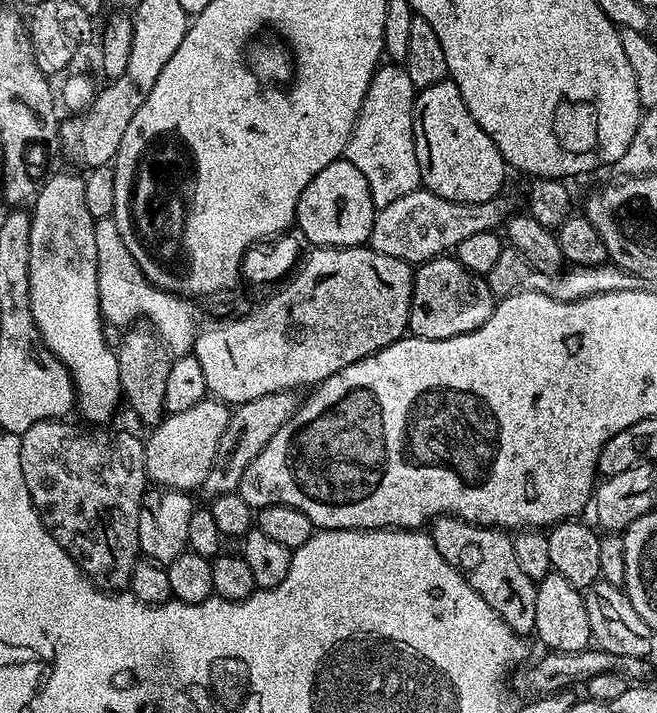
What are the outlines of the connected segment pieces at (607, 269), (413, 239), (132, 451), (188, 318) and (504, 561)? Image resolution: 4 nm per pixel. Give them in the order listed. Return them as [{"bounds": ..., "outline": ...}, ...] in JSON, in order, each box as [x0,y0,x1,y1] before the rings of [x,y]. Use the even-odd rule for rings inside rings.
[{"bounds":[486,247,638,300],"outline":[[[505,247],[502,254],[498,254],[498,262],[486,277],[493,297],[503,298],[511,292],[541,292],[550,298],[559,300],[581,300],[590,298],[596,292],[613,292],[614,290],[630,290],[637,287],[638,281],[635,276],[623,272],[611,262],[605,262],[599,266],[584,266],[578,264],[565,267],[563,270],[551,276],[534,270],[534,266],[527,264],[512,247]]]},{"bounds":[368,190,516,266],"outline":[[[417,190],[377,211],[368,244],[378,254],[390,254],[390,258],[402,258],[410,265],[419,266],[435,256],[451,253],[462,238],[497,231],[516,211],[516,204],[508,194],[495,196],[490,202],[450,202],[433,192]]]},{"bounds":[20,419,149,592],"outline":[[[63,419],[40,420],[30,430],[26,430],[20,436],[20,457],[22,458],[22,474],[26,478],[26,486],[30,490],[30,498],[36,497],[36,503],[48,509],[46,519],[49,520],[45,525],[48,532],[55,538],[60,545],[74,558],[74,562],[84,571],[85,576],[96,585],[109,592],[119,592],[127,589],[130,582],[130,574],[134,570],[138,557],[141,555],[140,543],[138,542],[138,518],[140,508],[144,505],[146,487],[149,483],[146,462],[144,461],[144,440],[136,437],[132,432],[111,432],[108,426],[85,426],[80,424],[64,424]]]},{"bounds":[95,218,198,353],"outline":[[[111,218],[97,220],[95,226],[101,316],[109,325],[117,324],[120,330],[127,329],[133,322],[147,322],[152,331],[160,337],[160,341],[168,347],[169,352],[191,353],[198,335],[196,308],[192,305],[195,303],[175,292],[165,292],[164,289],[148,281],[146,274],[142,274],[138,262],[134,262],[130,250],[126,250],[122,242],[122,234],[118,234],[118,226]]]},{"bounds":[430,515,537,634],"outline":[[[443,515],[431,521],[430,535],[438,554],[442,554],[458,574],[462,574],[464,581],[488,603],[498,618],[502,618],[502,622],[506,622],[506,626],[510,626],[510,630],[525,634],[535,629],[537,581],[526,578],[518,562],[518,554],[514,554],[512,536],[505,529],[487,528]]]}]

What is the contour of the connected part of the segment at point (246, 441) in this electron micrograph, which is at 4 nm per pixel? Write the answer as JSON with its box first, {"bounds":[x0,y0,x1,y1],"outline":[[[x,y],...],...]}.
{"bounds":[202,390,298,498],"outline":[[[289,390],[287,392],[275,392],[274,394],[262,394],[262,398],[254,398],[254,402],[246,402],[239,405],[229,415],[226,434],[222,434],[222,442],[218,442],[218,454],[214,458],[214,466],[210,474],[206,474],[202,485],[202,492],[208,498],[215,498],[222,494],[230,494],[239,489],[242,476],[246,474],[250,462],[266,450],[266,442],[282,430],[282,426],[287,422],[298,407],[297,393]]]}

